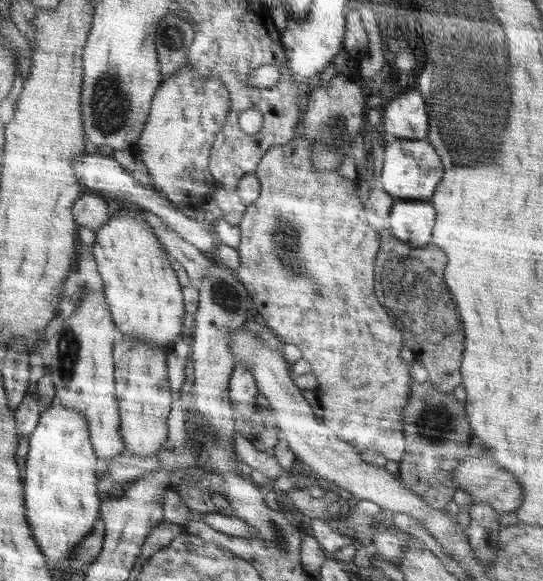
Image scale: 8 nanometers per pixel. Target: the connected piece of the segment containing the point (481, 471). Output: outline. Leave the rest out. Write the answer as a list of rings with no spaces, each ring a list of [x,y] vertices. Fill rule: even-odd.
[[[466,457],[463,462],[459,463],[459,467],[453,470],[453,484],[457,486],[457,490],[472,496],[475,503],[479,501],[489,503],[499,514],[513,512],[523,502],[521,486],[517,484],[517,480],[509,472],[505,472],[497,462],[489,458]]]

